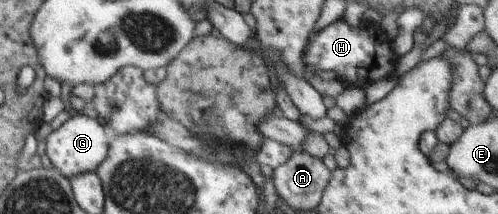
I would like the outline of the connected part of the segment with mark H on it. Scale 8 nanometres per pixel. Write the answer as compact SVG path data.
M336 21L326 25L324 29L310 35L304 53L305 67L320 69L326 76L340 79L349 86L365 88L370 83L396 76L394 69L399 57L396 57L392 49L391 41L386 37L384 29L374 25L361 24L350 27L348 23Z

